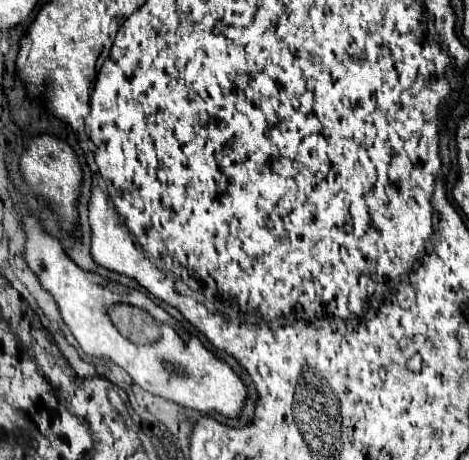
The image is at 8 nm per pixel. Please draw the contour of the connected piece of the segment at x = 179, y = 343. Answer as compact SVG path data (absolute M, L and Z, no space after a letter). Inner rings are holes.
M19 205L19 209L23 213L23 227L27 231L25 259L31 267L31 271L35 271L37 277L41 279L43 289L47 289L53 295L53 299L57 301L63 321L69 325L79 347L87 355L113 359L113 363L123 367L139 387L143 387L145 391L149 391L153 395L169 399L181 407L195 409L199 413L215 411L227 419L237 419L241 415L241 409L249 395L247 385L221 357L211 353L195 335L191 335L187 331L179 331L173 317L167 311L163 311L159 305L155 305L145 293L125 287L125 285L119 285L119 283L113 283L113 281L107 281L105 277L101 277L97 273L79 269L63 253L61 243L41 231L39 223L29 215L27 207ZM117 303L141 307L149 315L153 315L163 331L161 341L157 341L153 345L135 345L129 339L125 339L117 331L117 327L111 323L111 317L109 317L109 309ZM163 361L179 363L183 373L171 373L169 369L165 369Z

